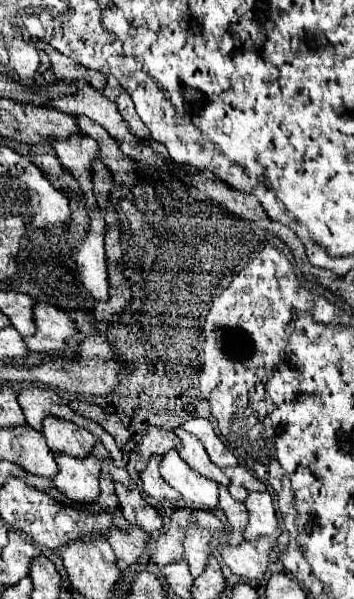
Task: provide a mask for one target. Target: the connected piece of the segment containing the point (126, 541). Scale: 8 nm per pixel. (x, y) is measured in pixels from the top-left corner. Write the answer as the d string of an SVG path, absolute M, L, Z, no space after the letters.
M131 528L129 536L123 536L119 530L113 530L109 534L109 544L115 550L121 570L127 570L129 566L139 564L143 560L143 552L147 548L147 542L149 542L149 536L137 528Z

